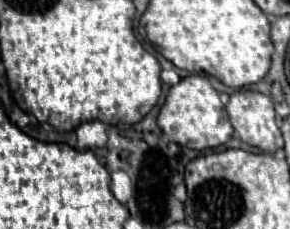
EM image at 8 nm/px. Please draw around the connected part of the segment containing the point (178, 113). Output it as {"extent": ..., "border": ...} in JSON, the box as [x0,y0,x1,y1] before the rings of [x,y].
{"extent":[158,74,232,150],"border":[[[202,74],[182,78],[180,84],[172,86],[164,106],[158,114],[158,126],[162,132],[176,144],[192,148],[192,150],[206,150],[216,148],[232,138],[232,124],[228,120],[228,114],[224,110],[224,104],[220,102],[218,92],[212,88],[210,80]]]}

